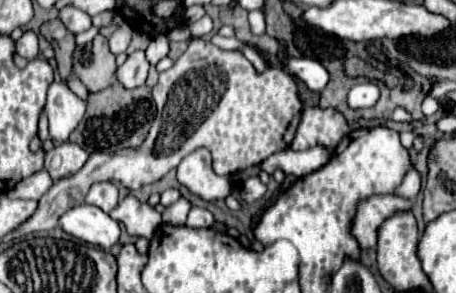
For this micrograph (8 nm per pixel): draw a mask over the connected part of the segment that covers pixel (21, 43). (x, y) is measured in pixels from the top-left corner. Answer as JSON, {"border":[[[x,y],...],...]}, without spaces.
{"border":[[[26,30],[22,38],[16,42],[16,52],[28,60],[34,60],[38,56],[38,34],[32,30]]]}

